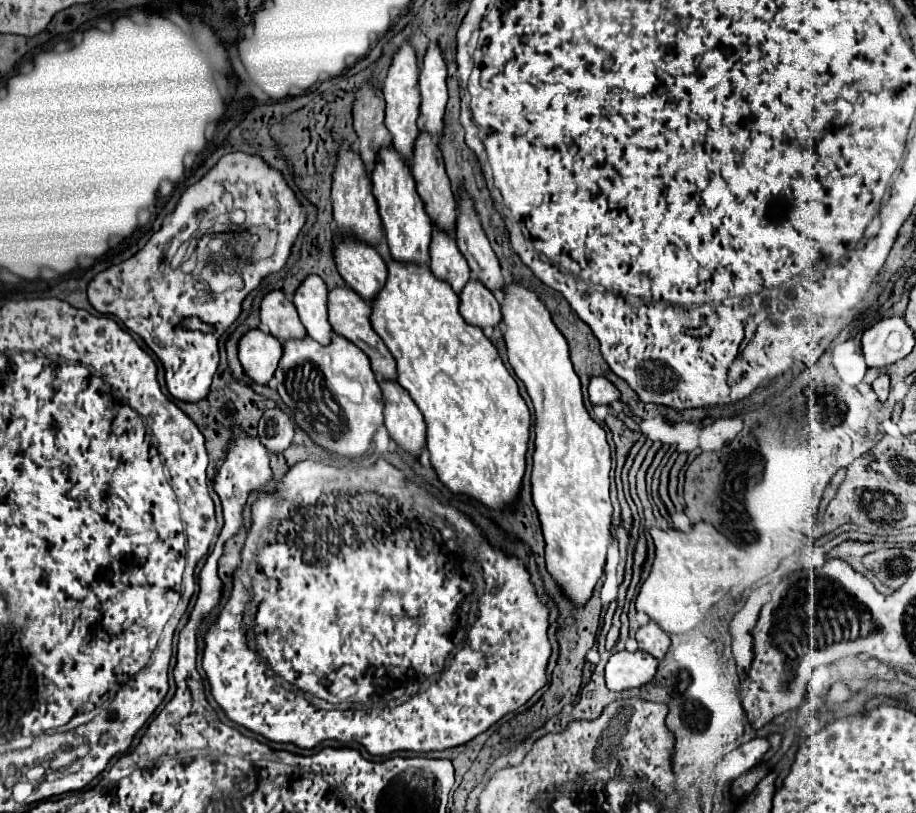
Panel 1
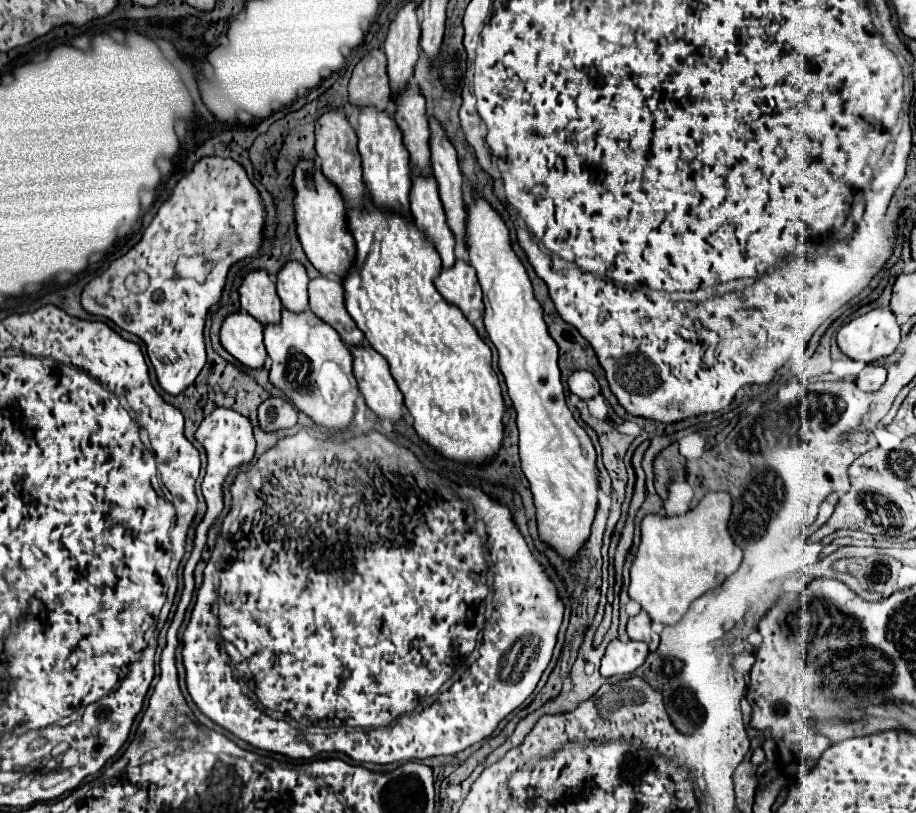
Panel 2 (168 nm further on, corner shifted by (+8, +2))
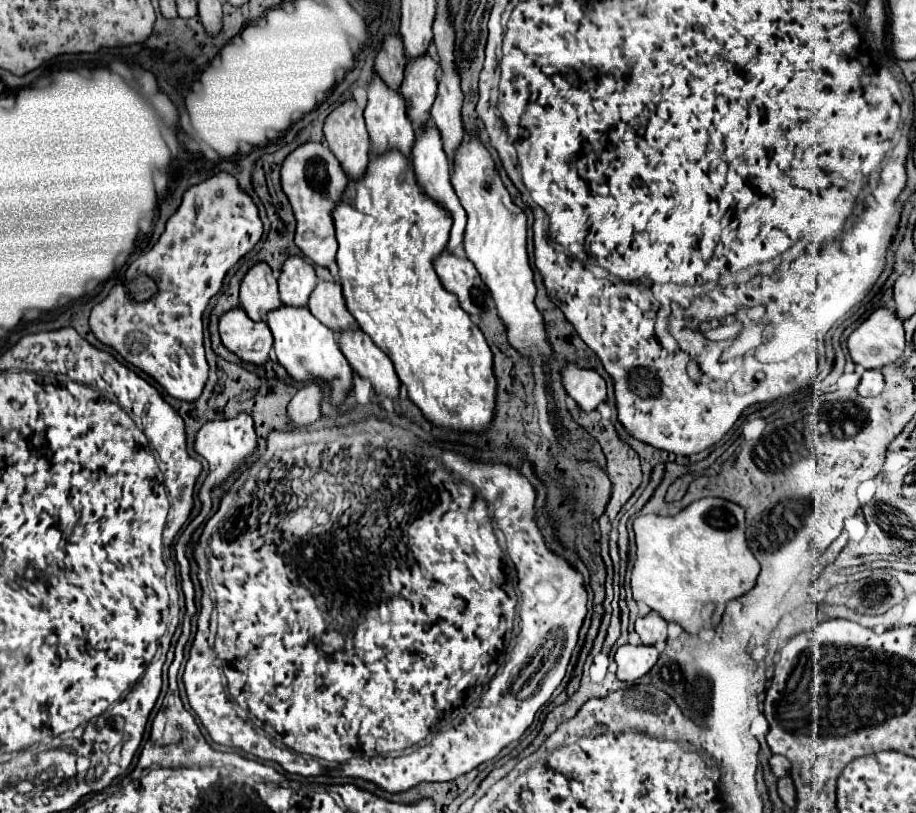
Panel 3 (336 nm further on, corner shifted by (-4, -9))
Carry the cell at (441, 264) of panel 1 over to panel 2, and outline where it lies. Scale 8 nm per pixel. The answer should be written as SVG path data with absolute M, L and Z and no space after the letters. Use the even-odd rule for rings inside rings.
M415 168L411 170L409 202L417 228L423 230L429 240L435 242L435 248L443 260L443 268L451 268L455 262L453 232L449 230L445 212L441 210L437 182L431 172L421 172Z

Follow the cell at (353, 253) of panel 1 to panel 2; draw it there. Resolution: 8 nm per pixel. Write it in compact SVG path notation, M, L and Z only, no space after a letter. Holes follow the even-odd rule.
M299 160L293 168L293 208L295 208L295 222L297 222L297 238L303 246L305 256L321 274L335 274L343 278L343 272L355 260L355 242L347 230L345 222L345 202L341 192L333 182L325 178L319 166L313 160Z

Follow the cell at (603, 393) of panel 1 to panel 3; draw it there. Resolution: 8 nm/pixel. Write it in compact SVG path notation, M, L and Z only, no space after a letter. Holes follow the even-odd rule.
M567 365L563 369L563 385L583 411L593 411L599 403L607 399L607 387L603 377L591 369Z

